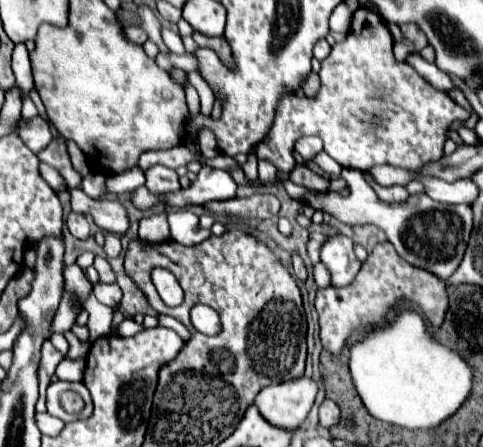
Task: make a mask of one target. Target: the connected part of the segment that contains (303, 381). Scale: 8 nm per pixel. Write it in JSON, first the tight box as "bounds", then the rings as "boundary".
{"bounds":[255,377,317,431],"boundary":[[[309,377],[285,381],[281,385],[269,385],[255,397],[255,407],[271,425],[299,431],[317,395],[317,383]]]}

